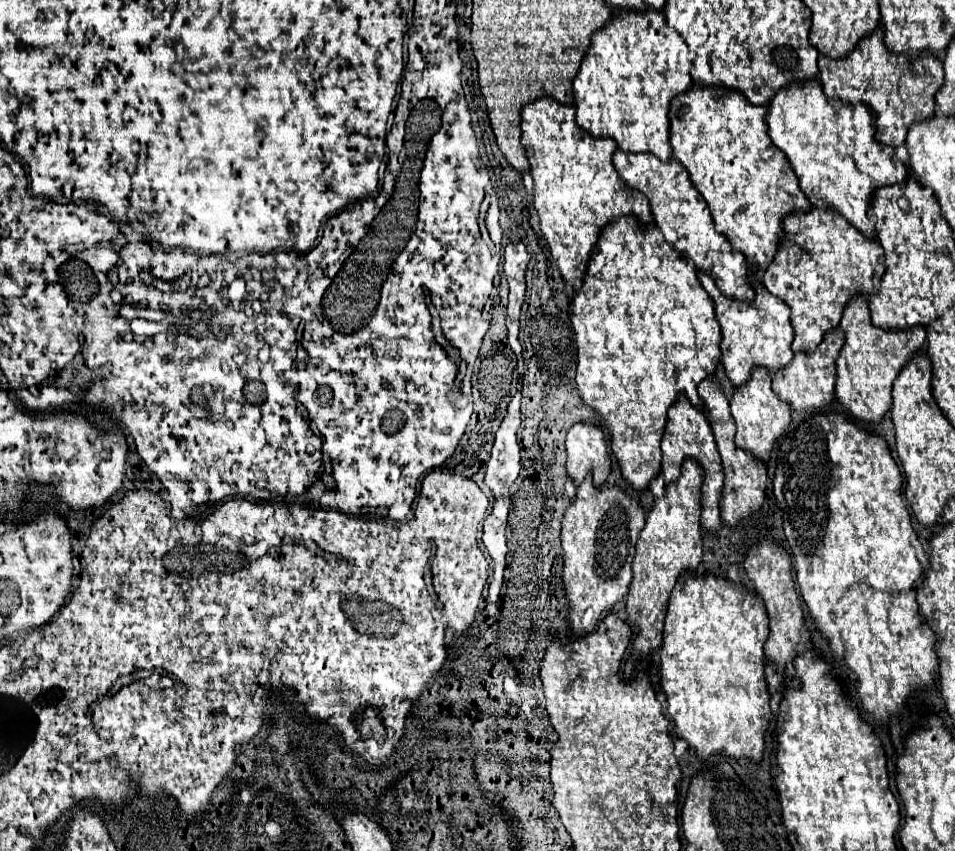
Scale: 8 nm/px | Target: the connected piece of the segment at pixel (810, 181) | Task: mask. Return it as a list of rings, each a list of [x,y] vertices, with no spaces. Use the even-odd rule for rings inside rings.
[[[811,81],[781,89],[771,101],[767,123],[771,141],[791,161],[811,205],[835,209],[867,239],[873,239],[875,227],[867,215],[873,193],[887,185],[905,185],[909,177],[909,167],[895,155],[895,149],[875,141],[873,109],[829,99],[821,83]]]

